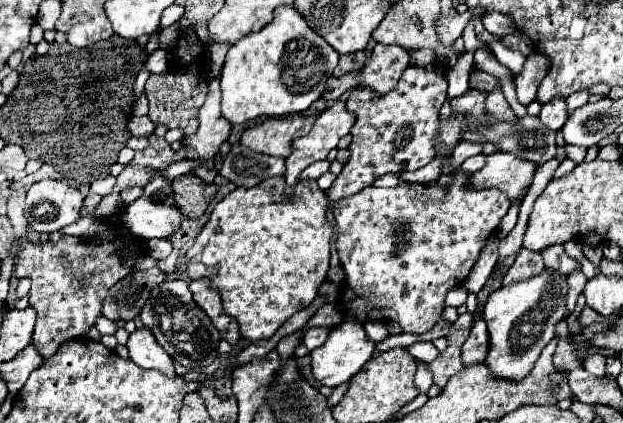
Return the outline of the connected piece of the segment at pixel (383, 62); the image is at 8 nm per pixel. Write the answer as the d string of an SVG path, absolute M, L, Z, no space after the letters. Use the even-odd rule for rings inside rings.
M377 43L369 62L362 69L345 73L343 77L327 79L323 97L329 101L337 101L349 89L361 85L375 89L377 95L389 93L399 83L407 65L409 65L409 53L403 47Z

